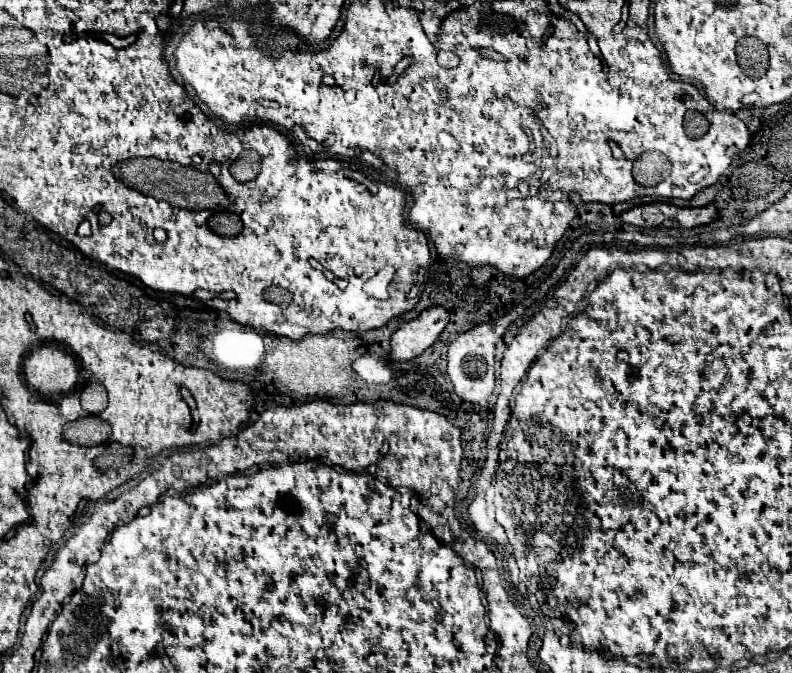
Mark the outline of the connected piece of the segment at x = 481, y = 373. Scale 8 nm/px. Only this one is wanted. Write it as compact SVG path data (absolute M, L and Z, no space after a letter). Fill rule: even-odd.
M521 305L515 307L511 312L506 313L497 321L482 323L462 335L458 335L450 347L448 347L448 377L454 385L456 395L460 395L464 401L478 405L488 401L495 388L495 351L496 341L503 336L504 331L508 328L514 319L518 318L518 311Z

